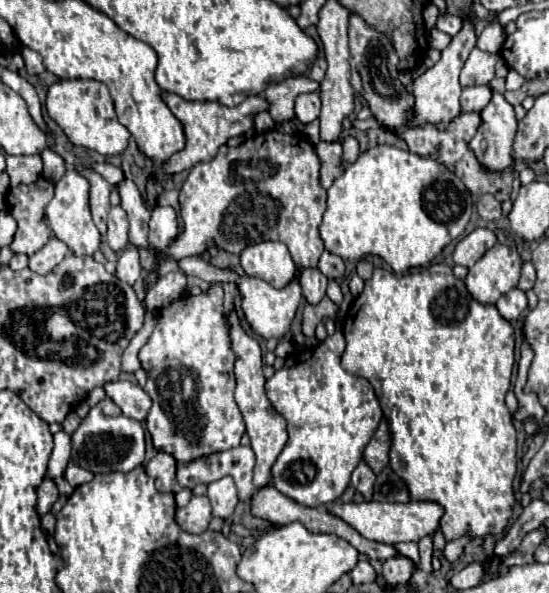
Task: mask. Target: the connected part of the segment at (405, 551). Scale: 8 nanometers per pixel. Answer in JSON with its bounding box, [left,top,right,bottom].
[395,542,419,564]

